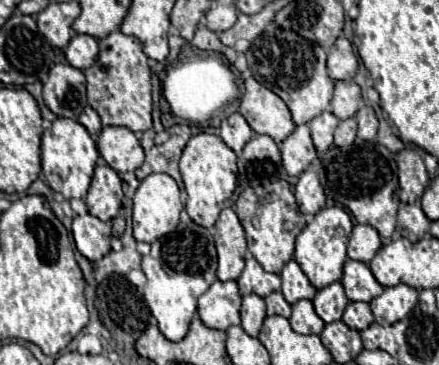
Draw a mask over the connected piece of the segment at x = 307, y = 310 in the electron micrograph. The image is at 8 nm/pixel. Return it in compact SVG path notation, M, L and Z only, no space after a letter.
M300 299L298 303L292 305L292 317L290 317L290 325L296 333L322 333L324 329L324 321L320 321L320 317L314 311L312 301L308 299Z

